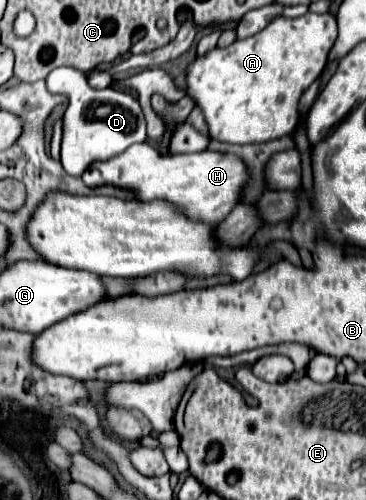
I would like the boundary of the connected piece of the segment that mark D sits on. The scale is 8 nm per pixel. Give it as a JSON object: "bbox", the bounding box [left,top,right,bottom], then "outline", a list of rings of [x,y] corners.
{"bbox":[61,87,147,177],"outline":[[[107,87],[107,89],[93,89],[91,93],[87,93],[87,97],[83,97],[83,101],[85,99],[87,105],[83,105],[81,109],[81,99],[77,103],[77,97],[69,97],[69,105],[63,115],[61,165],[69,175],[75,177],[81,177],[91,163],[111,159],[121,151],[129,149],[131,145],[147,139],[143,111],[137,99],[131,97],[129,93]]]}

